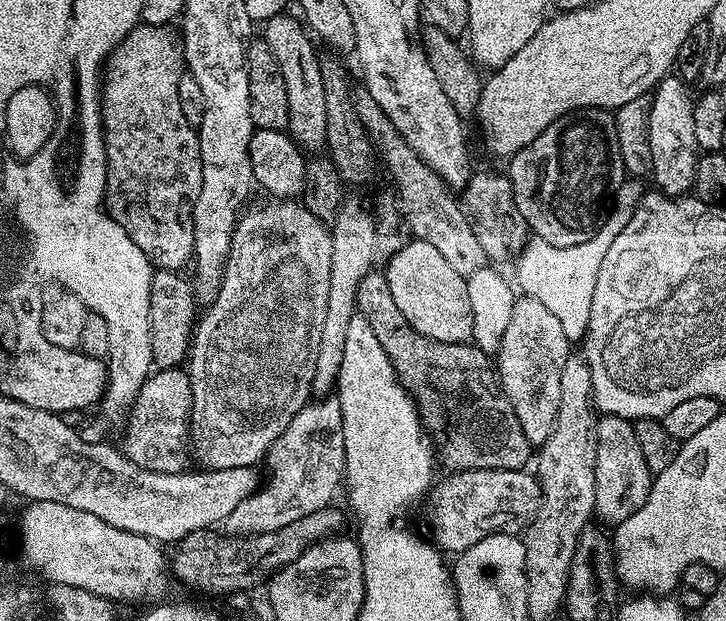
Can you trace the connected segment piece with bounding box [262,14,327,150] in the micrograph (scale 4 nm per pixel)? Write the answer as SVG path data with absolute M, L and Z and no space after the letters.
M281 14L263 21L262 38L270 46L282 70L282 82L286 82L286 102L290 106L290 118L286 132L300 148L320 150L327 145L326 90L322 90L321 57L316 56L317 45L313 37L306 31L305 25L295 15L294 17L288 15Z

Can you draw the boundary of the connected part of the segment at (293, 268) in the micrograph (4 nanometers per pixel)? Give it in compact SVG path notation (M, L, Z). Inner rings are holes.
M264 198L261 204L249 203L236 221L236 229L230 242L228 260L224 263L224 277L220 283L218 294L212 303L203 309L196 321L196 330L192 333L192 347L186 361L186 371L190 378L190 394L192 395L192 415L190 417L190 436L194 443L190 452L201 469L230 470L234 466L251 468L259 465L268 453L268 447L286 430L298 414L298 410L309 403L313 395L312 378L314 362L318 358L318 346L322 338L322 321L326 319L326 298L330 298L330 254L332 253L332 233L325 221L319 220L303 203L291 200Z

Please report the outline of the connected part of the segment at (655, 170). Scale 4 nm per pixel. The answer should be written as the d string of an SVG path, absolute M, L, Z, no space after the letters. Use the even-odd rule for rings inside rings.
M669 74L656 85L651 93L652 105L649 108L649 144L651 157L653 158L651 179L656 179L655 187L663 192L666 196L683 196L693 191L692 183L696 173L696 162L698 153L701 151L698 146L698 138L694 138L694 110L692 109L693 101L688 100L684 93L686 88L685 81L681 80L679 75Z

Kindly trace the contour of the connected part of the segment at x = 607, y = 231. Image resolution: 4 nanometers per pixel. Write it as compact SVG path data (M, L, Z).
M628 178L617 187L621 188L616 192L616 201L613 204L611 201L600 227L586 242L578 242L578 246L550 246L550 242L532 238L514 260L514 280L519 291L542 302L542 306L562 322L562 334L566 334L569 342L584 339L590 322L590 306L594 302L594 286L598 282L598 266L602 266L602 258L606 258L606 250L610 250L614 238L618 238L626 222L634 218L634 210L646 191L644 183L640 178Z

